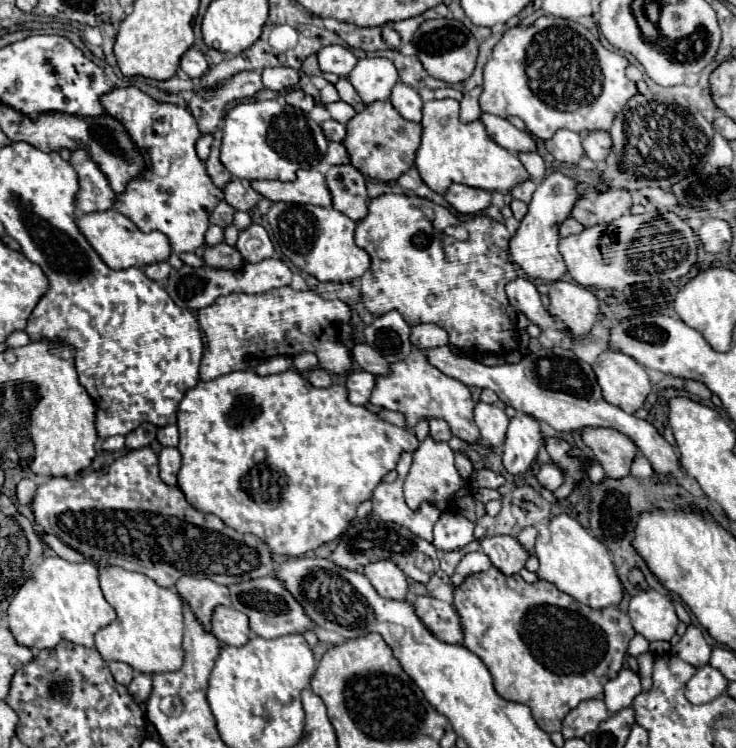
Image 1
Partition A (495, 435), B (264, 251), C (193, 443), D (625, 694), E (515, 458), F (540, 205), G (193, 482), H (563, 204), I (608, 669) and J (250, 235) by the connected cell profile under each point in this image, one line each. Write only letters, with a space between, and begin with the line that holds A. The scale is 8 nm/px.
A
B J
C G
D
E
F H
I

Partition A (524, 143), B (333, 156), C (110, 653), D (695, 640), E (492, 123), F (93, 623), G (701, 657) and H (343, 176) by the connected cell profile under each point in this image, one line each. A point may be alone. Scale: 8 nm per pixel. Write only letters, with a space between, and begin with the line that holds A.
A E
B
C
D G
F
H

